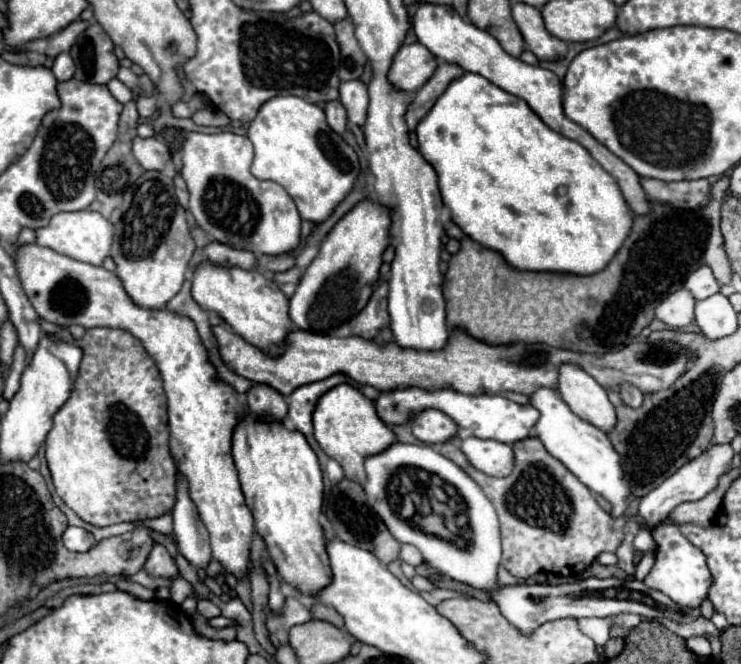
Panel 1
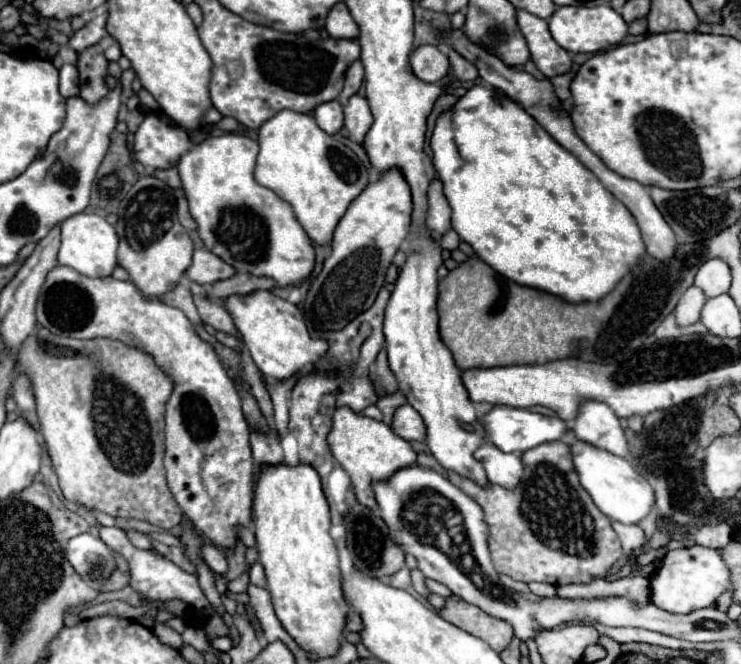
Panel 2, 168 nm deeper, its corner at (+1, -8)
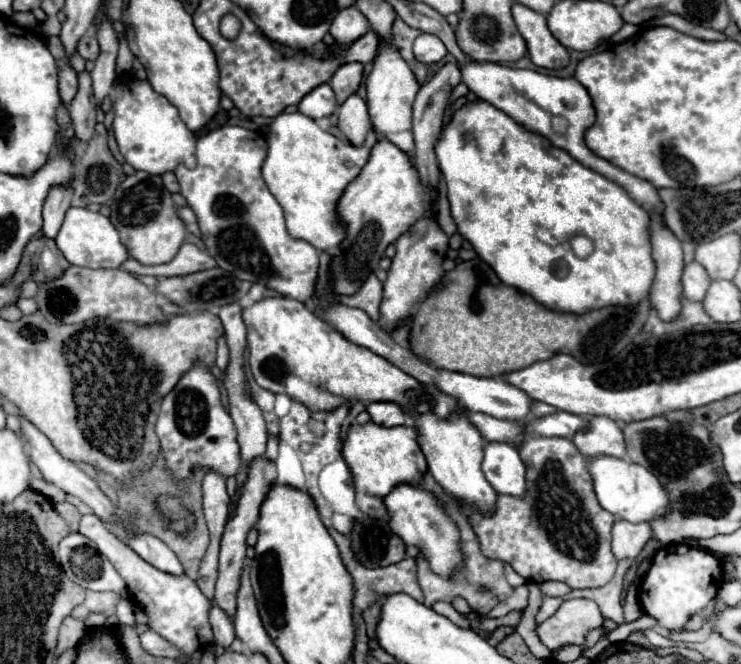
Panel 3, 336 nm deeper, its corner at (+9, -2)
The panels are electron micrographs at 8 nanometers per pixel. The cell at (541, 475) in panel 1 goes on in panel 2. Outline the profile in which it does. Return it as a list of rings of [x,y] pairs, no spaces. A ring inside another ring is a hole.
[[[560,440],[546,442],[522,452],[522,462],[524,476],[516,490],[506,490],[494,484],[490,488],[480,488],[468,478],[448,472],[448,480],[476,500],[484,510],[484,522],[488,524],[488,548],[492,558],[496,558],[496,572],[520,582],[548,582],[554,586],[590,584],[596,578],[606,578],[614,562],[622,556],[622,546],[610,518],[596,508],[590,494],[578,482],[570,446]]]

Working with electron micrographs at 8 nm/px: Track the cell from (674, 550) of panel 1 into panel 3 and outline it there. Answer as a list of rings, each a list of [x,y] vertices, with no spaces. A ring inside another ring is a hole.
[[[670,544],[660,548],[640,586],[640,604],[648,616],[654,616],[668,630],[684,630],[692,614],[706,608],[722,584],[722,562],[716,554],[688,544]]]

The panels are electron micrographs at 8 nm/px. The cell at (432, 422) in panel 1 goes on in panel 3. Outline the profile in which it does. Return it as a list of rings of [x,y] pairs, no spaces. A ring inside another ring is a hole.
[[[372,402],[366,406],[366,412],[372,416],[372,422],[380,426],[404,426],[406,414],[396,402]]]

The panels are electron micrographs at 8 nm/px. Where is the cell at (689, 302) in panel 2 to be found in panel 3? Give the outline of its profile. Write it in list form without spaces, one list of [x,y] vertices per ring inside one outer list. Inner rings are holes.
[[[690,262],[682,274],[682,296],[692,302],[700,302],[710,286],[710,278],[698,262]]]

